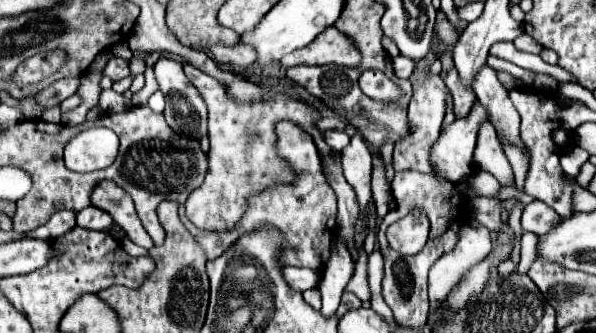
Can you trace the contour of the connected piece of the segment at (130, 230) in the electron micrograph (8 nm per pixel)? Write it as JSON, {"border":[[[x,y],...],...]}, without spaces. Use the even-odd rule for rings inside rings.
{"border":[[[112,180],[98,182],[90,194],[90,200],[96,208],[106,210],[132,242],[144,246],[146,250],[154,246],[148,232],[142,228],[142,222],[136,216],[134,202],[118,184],[114,184]]]}

